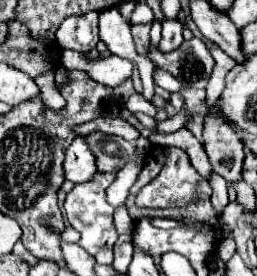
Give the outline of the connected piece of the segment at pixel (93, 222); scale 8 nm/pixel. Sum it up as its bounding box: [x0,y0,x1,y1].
[64,174,118,254]

